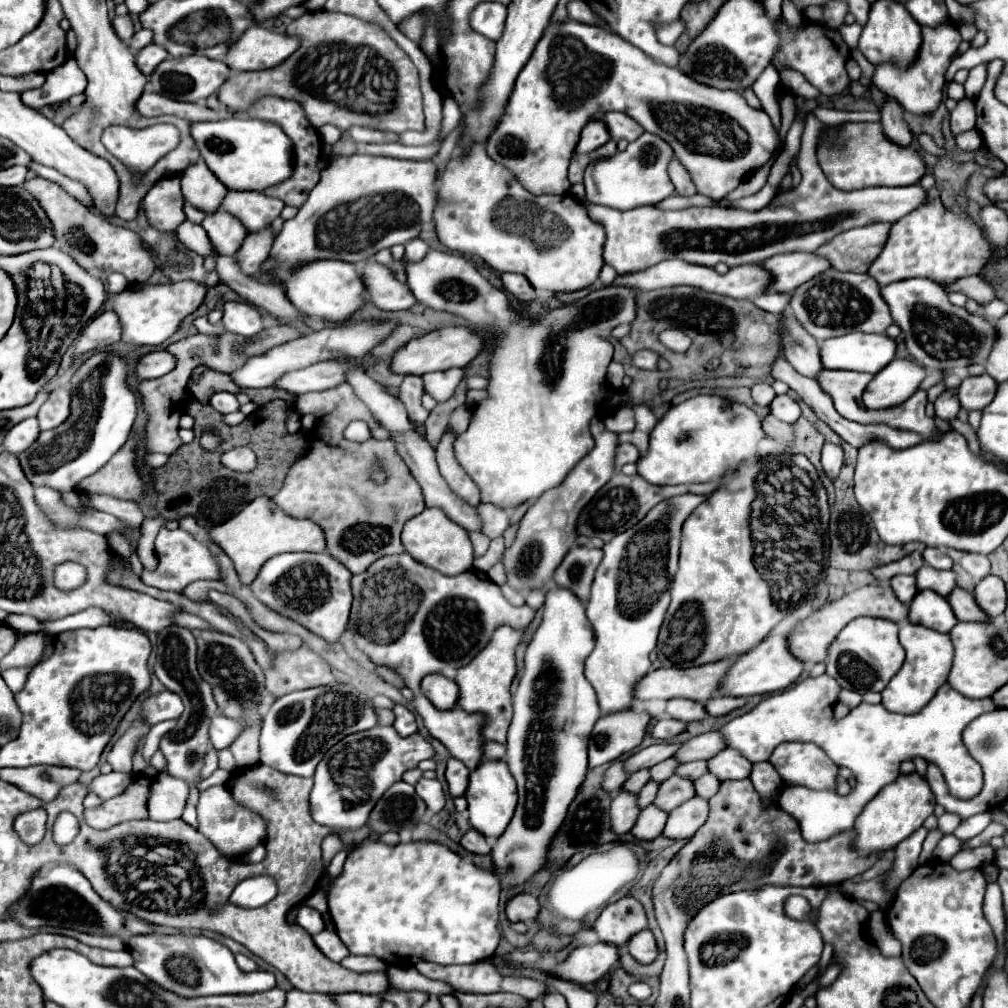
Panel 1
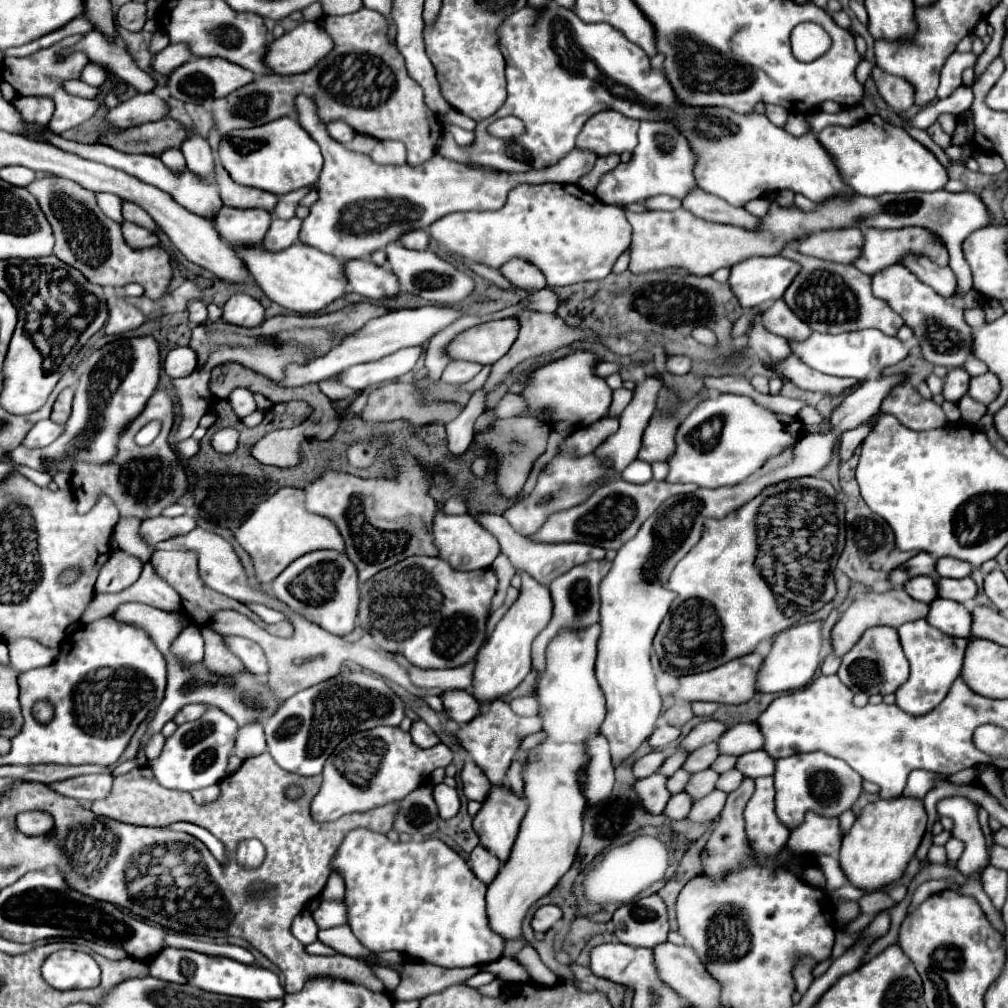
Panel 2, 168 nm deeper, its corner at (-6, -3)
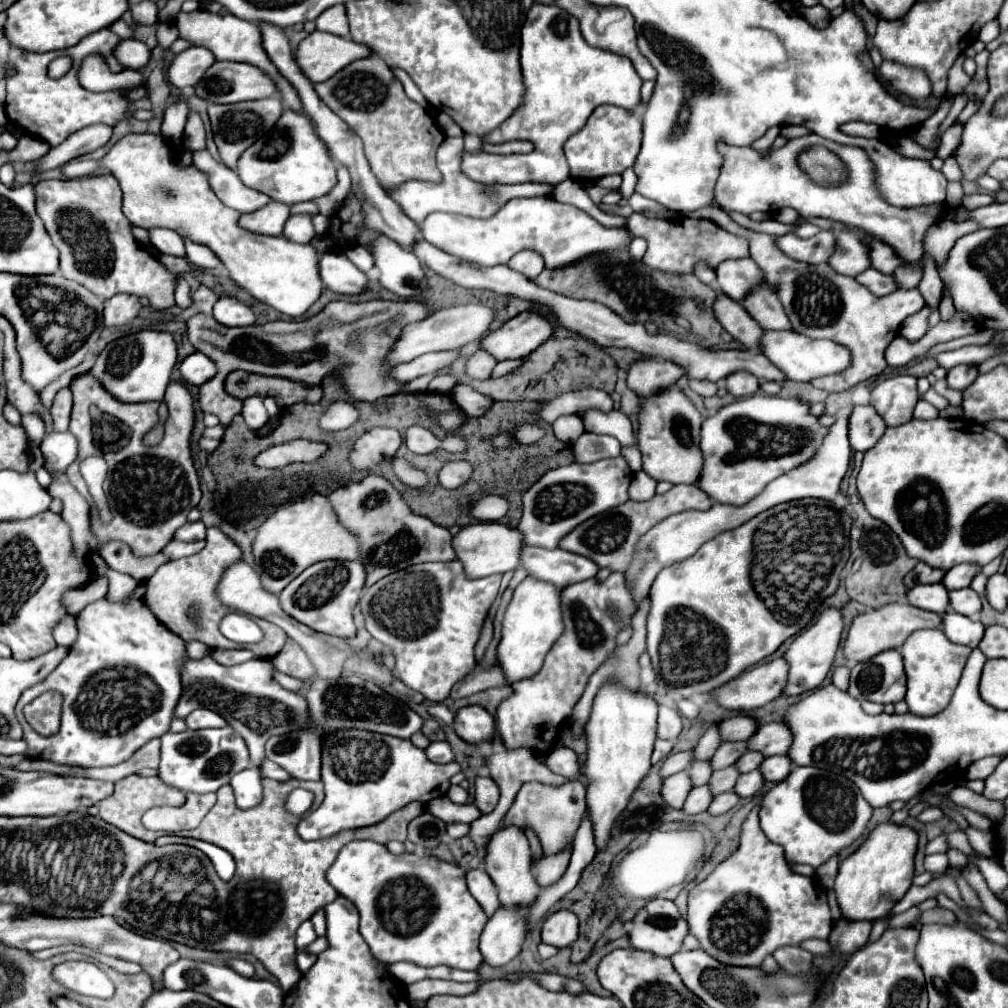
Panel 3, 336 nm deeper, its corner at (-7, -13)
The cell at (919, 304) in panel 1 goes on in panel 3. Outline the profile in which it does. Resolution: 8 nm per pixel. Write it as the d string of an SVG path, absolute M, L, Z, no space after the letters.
M871 267L865 269L865 273L859 273L855 277L855 281L859 281L861 285L865 285L877 297L889 295L889 293L893 293L897 289L897 283L893 283L893 277L891 275L883 275L881 271L871 269Z

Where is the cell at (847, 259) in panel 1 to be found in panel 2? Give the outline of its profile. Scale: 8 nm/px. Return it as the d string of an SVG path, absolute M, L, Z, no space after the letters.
M836 229L836 231L822 231L812 233L802 239L796 249L802 255L812 255L816 259L826 259L834 263L852 265L860 255L864 245L864 235L858 229Z

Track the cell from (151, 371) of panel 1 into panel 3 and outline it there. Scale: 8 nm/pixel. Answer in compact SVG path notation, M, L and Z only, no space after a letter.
M195 351L193 355L189 355L183 363L181 363L181 375L185 381L193 383L193 385L203 385L205 381L213 379L217 375L217 367L213 365L213 361L209 361L209 357L205 357L203 353Z

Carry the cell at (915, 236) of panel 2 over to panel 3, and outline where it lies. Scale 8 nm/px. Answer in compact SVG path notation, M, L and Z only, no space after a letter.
M843 229L837 235L835 251L831 253L827 261L837 273L855 277L857 273L871 267L869 261L869 249L863 245L863 241L857 239L857 233L853 229Z

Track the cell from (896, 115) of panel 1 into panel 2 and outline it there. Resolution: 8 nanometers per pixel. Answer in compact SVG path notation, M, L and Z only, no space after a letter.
M874 67L874 71L872 71L872 79L874 79L876 89L878 89L880 97L884 99L884 103L888 107L892 107L896 113L902 115L914 105L914 89L904 79L888 75L888 73L880 71L878 67Z

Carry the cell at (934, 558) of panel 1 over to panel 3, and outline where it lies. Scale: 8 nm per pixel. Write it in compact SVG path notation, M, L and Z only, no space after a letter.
M961 563L953 569L947 571L945 579L943 579L943 585L951 591L951 589L963 589L963 587L969 587L973 577L981 573L981 565L977 563Z

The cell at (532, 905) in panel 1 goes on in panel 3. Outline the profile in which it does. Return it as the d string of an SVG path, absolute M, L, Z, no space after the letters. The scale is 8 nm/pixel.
M565 909L549 915L541 929L541 939L559 949L569 947L569 945L559 945L559 943L573 943L577 935L579 935L579 919L575 913L565 911Z

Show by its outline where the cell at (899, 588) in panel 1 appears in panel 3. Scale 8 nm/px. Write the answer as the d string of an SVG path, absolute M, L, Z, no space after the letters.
M941 583L917 585L917 587L909 589L907 599L915 607L921 607L921 609L927 609L927 611L935 611L935 613L945 613L949 609L949 595L947 593L949 591Z

